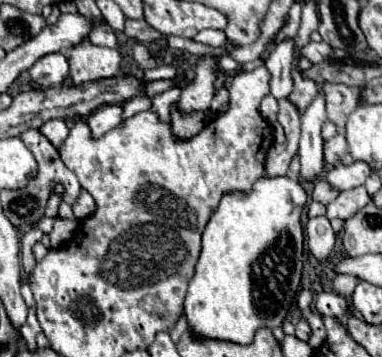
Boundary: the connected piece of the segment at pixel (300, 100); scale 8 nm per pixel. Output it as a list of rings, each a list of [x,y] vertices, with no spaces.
[[[294,58],[292,80],[294,80],[294,90],[290,92],[288,100],[298,108],[300,114],[304,114],[304,110],[306,110],[306,108],[312,104],[312,100],[316,98],[318,88],[316,88],[316,82],[312,82],[312,80],[304,80],[304,78],[300,76],[300,70],[296,68],[296,58]]]

